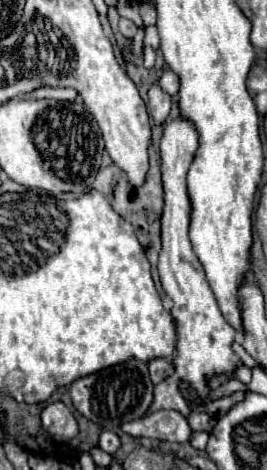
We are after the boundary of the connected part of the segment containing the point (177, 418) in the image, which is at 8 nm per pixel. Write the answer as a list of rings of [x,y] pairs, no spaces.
[[[154,411],[138,421],[122,425],[122,429],[134,437],[152,437],[170,443],[186,443],[190,437],[188,421],[178,411]]]

